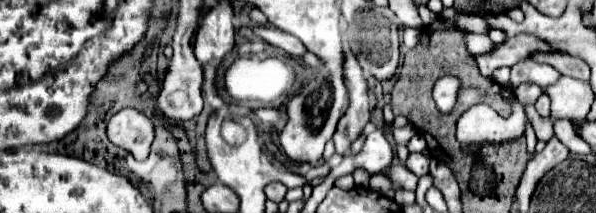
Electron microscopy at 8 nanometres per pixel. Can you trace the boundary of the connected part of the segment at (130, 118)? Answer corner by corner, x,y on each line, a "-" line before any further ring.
123,109
109,119
107,137
113,145
143,161
147,159
149,145
153,141
153,123
137,109

